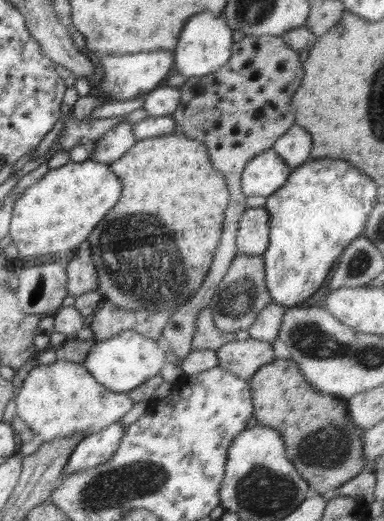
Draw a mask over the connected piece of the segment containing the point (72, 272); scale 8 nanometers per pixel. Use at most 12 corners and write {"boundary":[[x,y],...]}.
{"boundary":[[89,256],[67,261],[69,296],[98,290]]}

